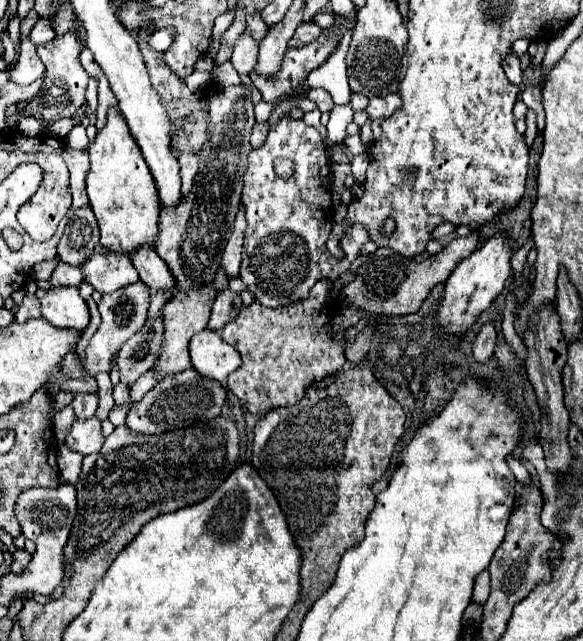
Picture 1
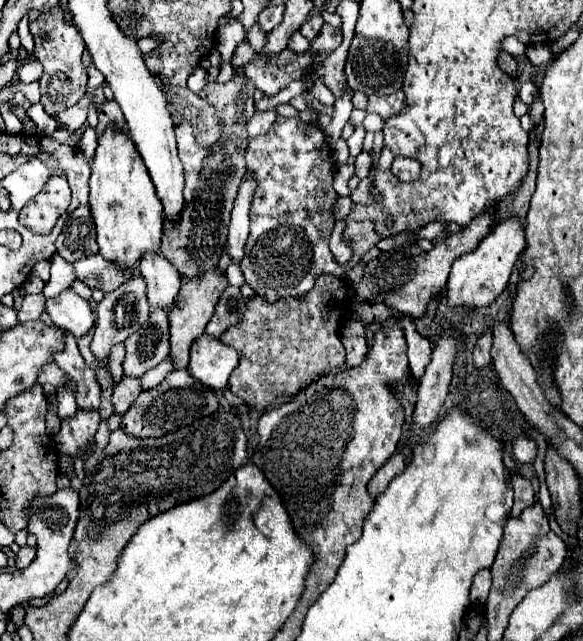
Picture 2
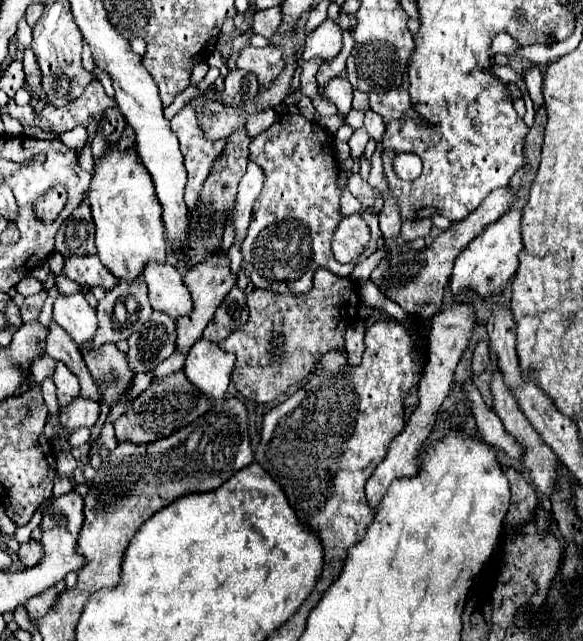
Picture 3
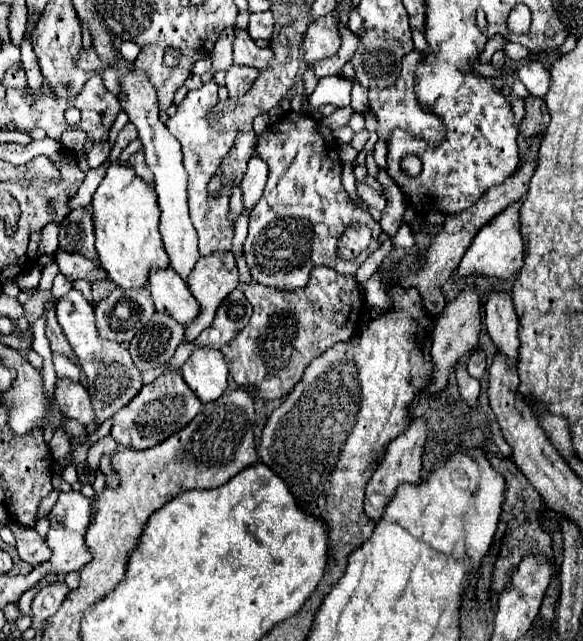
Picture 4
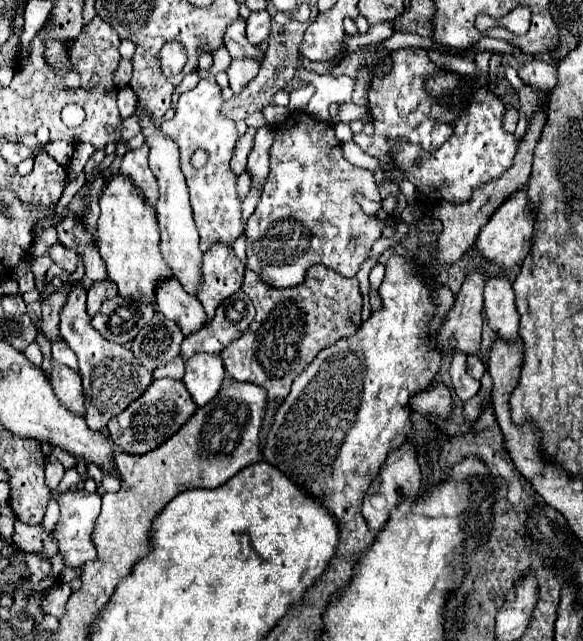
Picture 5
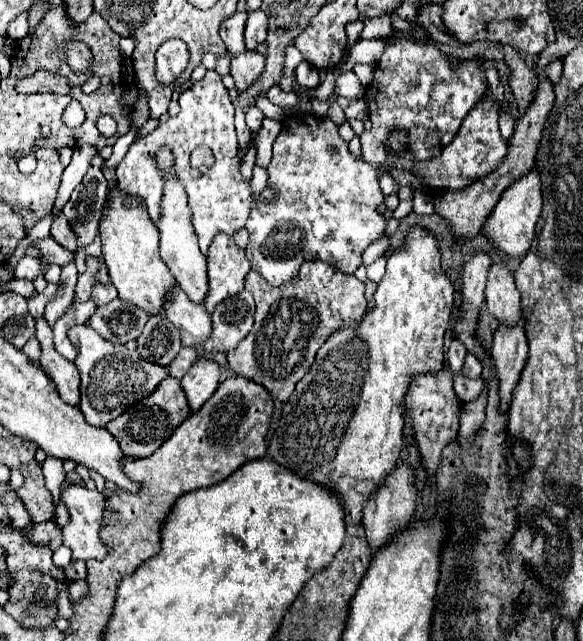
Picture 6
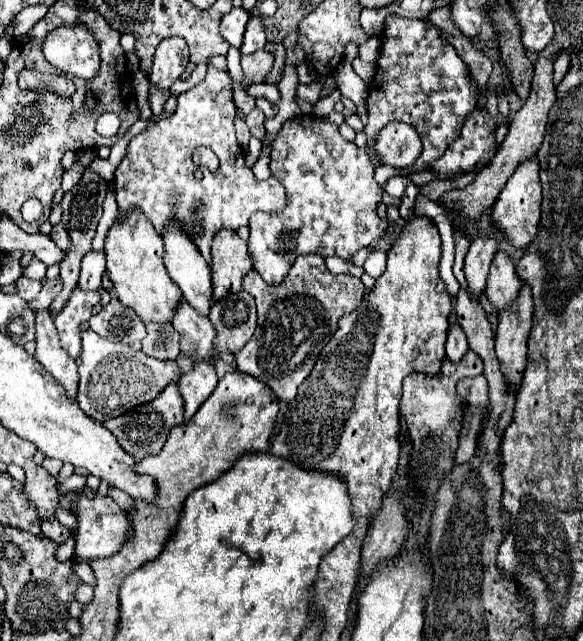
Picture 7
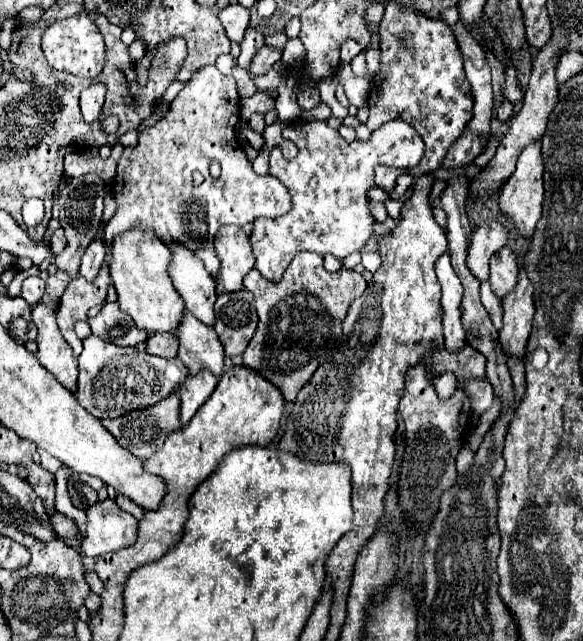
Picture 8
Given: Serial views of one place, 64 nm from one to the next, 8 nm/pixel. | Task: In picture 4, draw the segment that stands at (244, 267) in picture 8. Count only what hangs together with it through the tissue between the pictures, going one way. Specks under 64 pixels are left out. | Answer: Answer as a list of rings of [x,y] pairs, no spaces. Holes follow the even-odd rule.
[[[214,252],[210,256],[202,256],[188,278],[188,286],[194,298],[202,306],[202,316],[196,324],[188,324],[186,338],[194,340],[204,328],[208,328],[216,316],[216,308],[220,302],[238,286],[238,268],[232,252]]]

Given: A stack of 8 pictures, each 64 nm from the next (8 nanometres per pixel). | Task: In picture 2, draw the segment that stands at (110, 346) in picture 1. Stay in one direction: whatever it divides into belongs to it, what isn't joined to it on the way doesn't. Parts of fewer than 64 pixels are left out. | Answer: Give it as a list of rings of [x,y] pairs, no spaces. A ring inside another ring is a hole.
[[[134,272],[134,276],[132,276],[128,282],[124,282],[124,284],[118,286],[116,290],[108,292],[108,294],[104,296],[104,300],[98,304],[96,314],[98,314],[98,322],[96,322],[94,340],[92,340],[90,348],[92,348],[92,354],[100,360],[100,358],[104,358],[104,356],[110,352],[110,348],[112,348],[114,344],[124,342],[130,334],[138,332],[140,326],[142,326],[142,324],[148,320],[148,316],[150,316],[148,300],[146,300],[146,284],[144,284],[140,272]]]

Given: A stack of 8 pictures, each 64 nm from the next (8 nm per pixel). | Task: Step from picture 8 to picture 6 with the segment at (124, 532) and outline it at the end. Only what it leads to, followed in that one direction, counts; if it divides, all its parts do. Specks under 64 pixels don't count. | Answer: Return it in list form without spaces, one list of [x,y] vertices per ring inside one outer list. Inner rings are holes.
[[[72,484],[62,494],[62,502],[66,504],[66,508],[70,512],[70,522],[68,522],[68,526],[62,528],[62,532],[64,532],[64,544],[72,550],[72,560],[84,560],[84,562],[90,558],[104,560],[108,556],[108,546],[104,546],[102,538],[100,538],[104,510],[106,510],[104,494],[98,490],[88,490],[84,486]]]

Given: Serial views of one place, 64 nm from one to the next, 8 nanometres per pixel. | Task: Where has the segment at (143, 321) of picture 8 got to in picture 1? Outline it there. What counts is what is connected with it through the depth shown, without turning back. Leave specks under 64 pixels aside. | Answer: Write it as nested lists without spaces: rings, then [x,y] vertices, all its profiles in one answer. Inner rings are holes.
[[[120,110],[108,112],[108,122],[102,130],[96,134],[96,142],[88,150],[90,154],[90,172],[86,176],[86,190],[90,198],[92,212],[98,220],[100,228],[100,244],[112,252],[112,254],[122,254],[122,256],[132,256],[138,252],[142,246],[156,246],[158,238],[158,220],[160,220],[160,198],[156,196],[156,184],[152,184],[152,174],[148,172],[148,166],[142,158],[140,148],[136,146],[136,140],[130,136],[128,126]]]

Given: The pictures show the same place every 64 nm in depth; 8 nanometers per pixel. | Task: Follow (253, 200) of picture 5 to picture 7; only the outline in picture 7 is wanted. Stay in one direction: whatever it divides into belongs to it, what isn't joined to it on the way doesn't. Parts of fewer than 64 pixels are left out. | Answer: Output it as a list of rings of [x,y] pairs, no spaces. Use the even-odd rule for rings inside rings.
[[[267,136],[266,142],[267,143],[264,143],[262,147],[262,152],[259,159],[251,169],[258,180],[266,180],[271,176],[269,163],[271,160],[271,150],[274,138],[272,138],[271,136]]]

